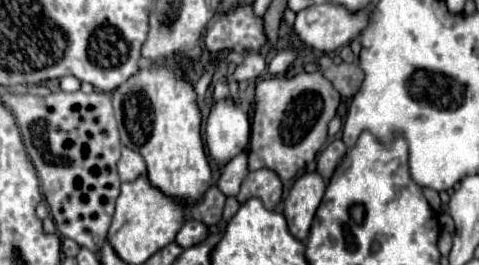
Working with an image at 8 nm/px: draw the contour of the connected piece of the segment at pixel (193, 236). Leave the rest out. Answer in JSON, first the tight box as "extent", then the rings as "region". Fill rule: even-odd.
{"extent":[175,220,207,248],"region":[[[189,220],[183,224],[183,228],[177,232],[175,244],[181,248],[189,248],[195,246],[197,242],[203,242],[207,238],[207,226],[203,222],[197,220]]]}

